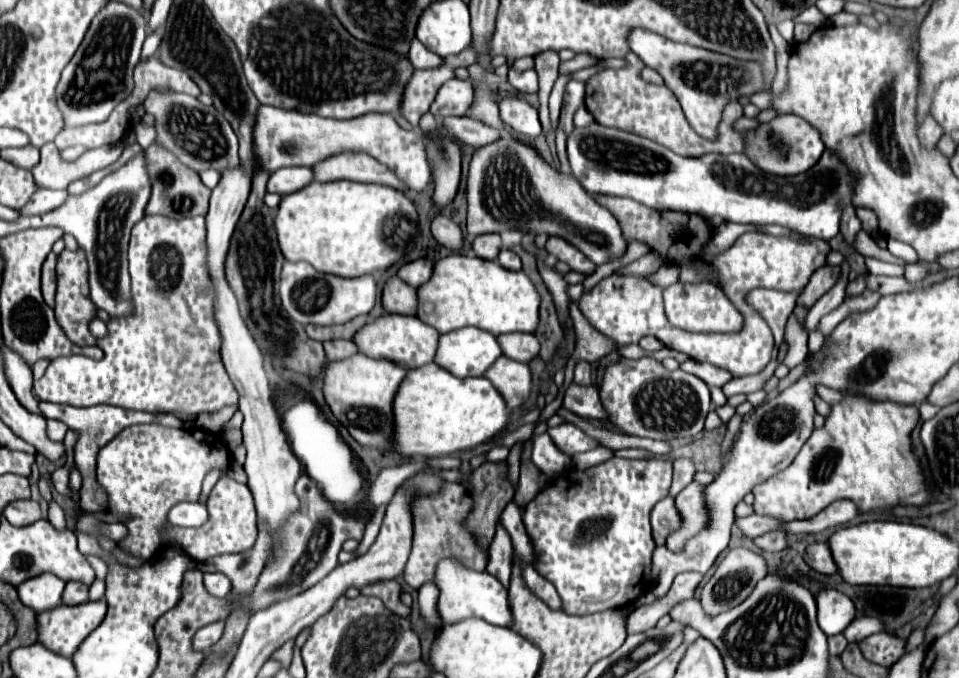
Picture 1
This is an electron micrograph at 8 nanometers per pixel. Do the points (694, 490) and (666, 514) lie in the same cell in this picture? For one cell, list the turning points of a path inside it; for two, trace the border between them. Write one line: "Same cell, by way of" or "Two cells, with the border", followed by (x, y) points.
Two cells, with the border (665, 545), (669, 531), (677, 530), (677, 527), (680, 527), (680, 517), (678, 516), (675, 507), (675, 497)

